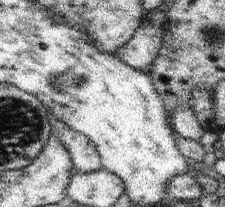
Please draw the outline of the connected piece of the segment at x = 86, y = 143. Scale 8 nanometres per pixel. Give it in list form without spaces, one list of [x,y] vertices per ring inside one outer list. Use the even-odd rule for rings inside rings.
[[[51,109],[49,113],[52,134],[59,135],[59,138],[66,144],[73,155],[76,168],[81,172],[90,172],[105,167],[98,144],[91,137],[62,122]]]

